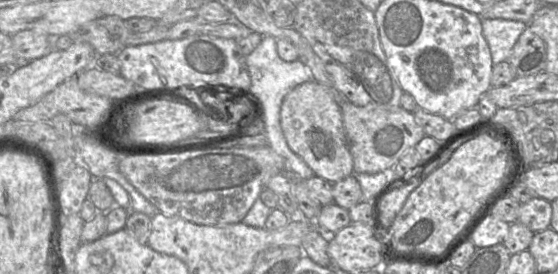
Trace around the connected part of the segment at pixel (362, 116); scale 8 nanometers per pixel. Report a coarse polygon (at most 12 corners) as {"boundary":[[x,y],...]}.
{"boundary":[[337,103],[354,173],[389,171],[425,136],[401,106]]}

